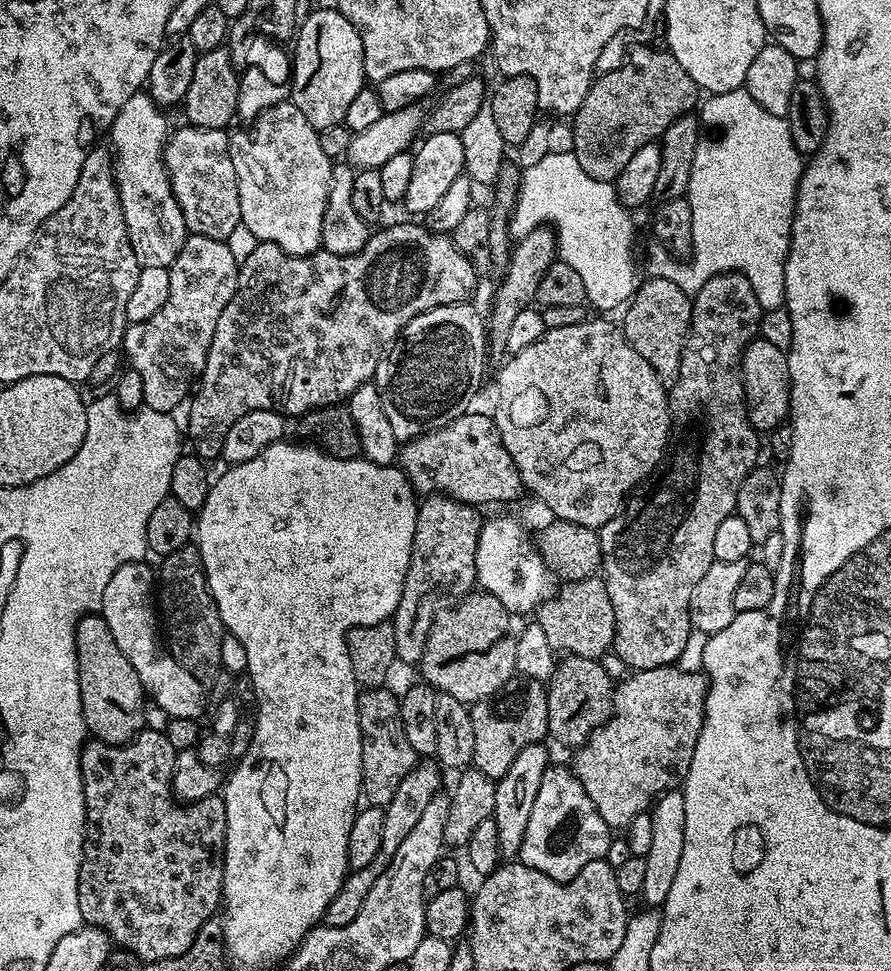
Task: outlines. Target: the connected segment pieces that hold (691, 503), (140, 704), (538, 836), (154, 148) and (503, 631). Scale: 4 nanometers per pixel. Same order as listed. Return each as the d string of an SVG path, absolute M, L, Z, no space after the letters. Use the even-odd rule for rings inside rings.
M723 272L722 274L718 274L714 278L710 278L709 280L707 280L702 286L702 290L698 290L697 292L695 292L694 299L692 300L691 331L689 331L687 338L684 340L684 353L682 354L682 362L678 366L678 374L673 379L670 385L670 391L668 393L668 405L670 406L670 414L672 415L672 431L670 433L670 436L680 436L680 444L669 443L664 453L664 457L660 459L660 464L656 468L656 471L652 473L650 479L647 482L641 484L640 487L637 488L636 491L628 497L624 507L620 510L620 514L613 518L612 526L605 526L603 524L602 527L600 527L600 529L598 530L600 533L600 549L602 550L602 552L608 552L610 556L614 556L614 552L616 552L616 556L618 556L618 558L606 558L606 554L602 554L602 579L604 581L604 585L606 586L606 590L610 594L610 606L614 606L614 622L616 623L616 633L614 634L614 638L612 639L611 651L613 653L616 652L617 658L620 659L622 663L629 664L629 669L639 670L641 668L667 668L669 666L675 665L677 661L679 661L680 655L682 654L682 649L686 646L686 638L690 638L690 634L694 630L692 623L690 622L690 614L688 613L688 611L690 610L690 594L694 594L694 586L698 586L698 582L701 580L702 574L706 574L706 570L710 570L710 566L712 565L712 561L714 560L714 534L718 531L718 526L721 524L721 522L724 521L724 519L728 516L735 513L738 490L742 486L742 482L745 480L745 478L747 478L747 476L752 473L753 468L757 467L759 460L756 459L758 459L760 456L760 440L762 440L762 436L761 433L757 432L756 428L752 425L752 423L750 422L750 418L748 417L748 399L744 396L744 383L742 382L742 378L740 377L740 359L744 357L744 351L746 350L746 346L748 345L748 343L760 336L761 315L762 309L760 303L758 302L758 298L754 294L754 286L750 286L750 282L747 280L747 278L744 277L743 274L741 274L741 272ZM620 516L624 520L626 520L626 530L620 530ZM656 528L662 528L662 530L664 530L664 532L662 532L662 536L664 536L664 538L662 538L662 540L658 540L658 542L646 540L646 534L649 534L648 530L656 530ZM672 528L674 528L674 530L678 530L678 538L676 538L676 554L674 554L674 558L676 558L676 560L672 560L672 562L666 562L666 560L664 560L664 562L662 562L662 564L660 564L660 566L656 568L656 570L654 570L654 568L652 568L652 564L648 564L648 562L634 562L634 560L640 560L642 556L646 556L646 554L650 554L650 552L652 552L652 550L646 550L646 548L649 548L651 544L655 546L658 552L660 552L660 558L658 558L658 560L666 558L666 552L668 552L668 544L666 544L666 538L668 538L668 536L666 534L666 530L672 530Z
M89 614L76 623L76 657L82 715L89 733L104 744L127 744L146 727L146 693L134 666L130 666L130 658L118 650L103 615Z
M550 766L542 774L542 782L530 822L526 822L526 834L522 838L519 863L534 870L542 870L555 880L572 880L586 862L603 860L608 855L608 847L614 839L608 824L598 814L594 802L582 790L575 776L567 767Z
M147 91L135 92L123 104L114 118L110 129L111 147L120 152L156 152L145 160L119 161L116 182L120 185L120 204L128 230L128 241L138 258L141 268L162 266L171 268L174 258L182 250L189 238L189 230L184 221L184 211L176 200L172 189L172 179L168 177L168 168L164 165L164 148L168 145L170 127L169 113L152 100Z
M483 590L473 591L471 594L457 599L453 608L445 607L437 611L436 619L432 622L432 629L426 638L424 653L418 665L423 683L432 685L437 693L458 698L462 703L472 706L477 702L487 701L494 695L511 676L517 675L514 662L518 624L515 624L513 613L508 611L498 598L494 598Z

